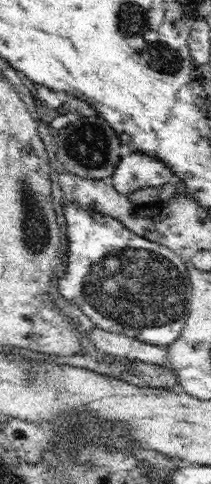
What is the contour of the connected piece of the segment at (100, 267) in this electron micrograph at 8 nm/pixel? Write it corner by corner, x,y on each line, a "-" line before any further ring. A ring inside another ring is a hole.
66,201
63,205
67,226
63,251
68,255
68,266
66,274
60,278
60,294
68,302
78,306
102,330
141,337
149,345
159,347
166,347
174,342
180,336
190,314
192,285
184,261
170,248
137,235
114,217
80,207
74,201

